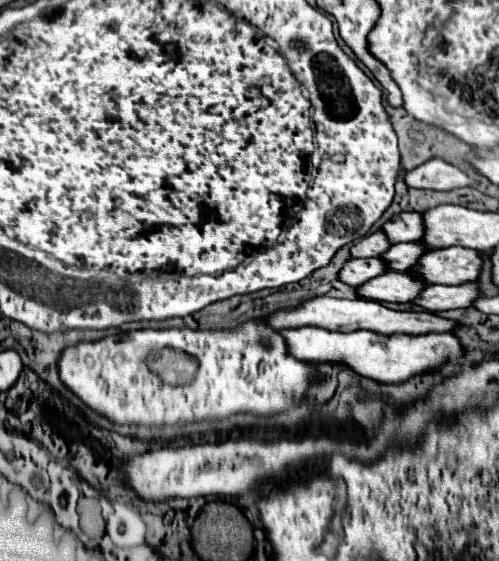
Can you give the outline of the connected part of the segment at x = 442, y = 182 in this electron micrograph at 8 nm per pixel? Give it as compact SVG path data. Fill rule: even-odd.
M431 157L417 169L409 171L405 175L405 183L415 189L451 191L451 189L459 189L459 187L469 187L475 181L467 173L461 173L459 167L447 163L445 159Z

